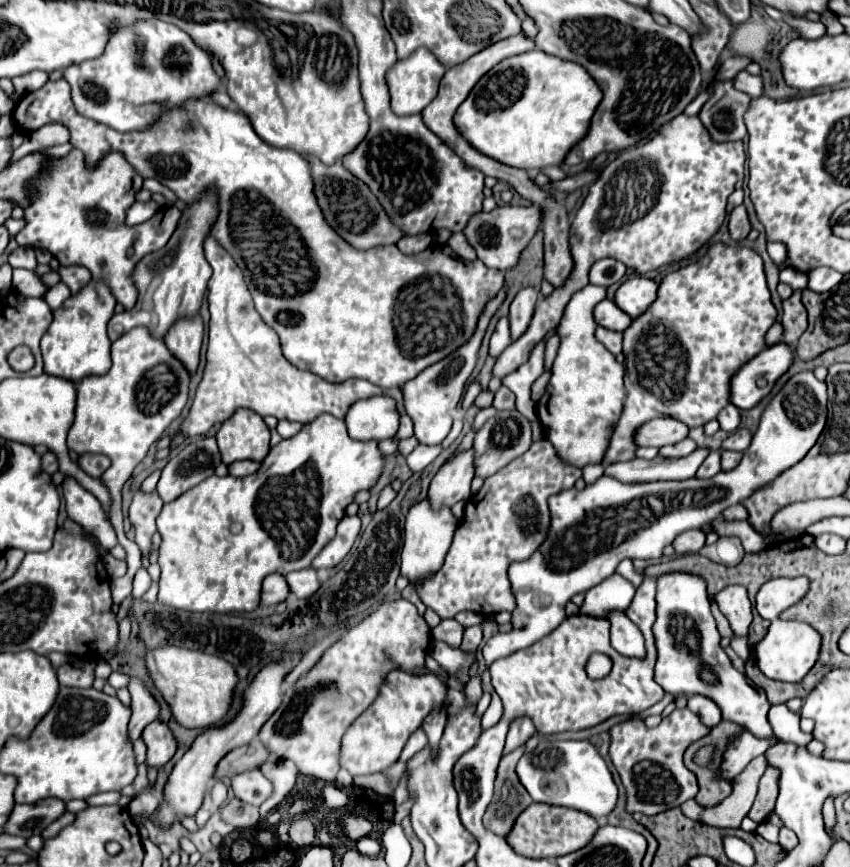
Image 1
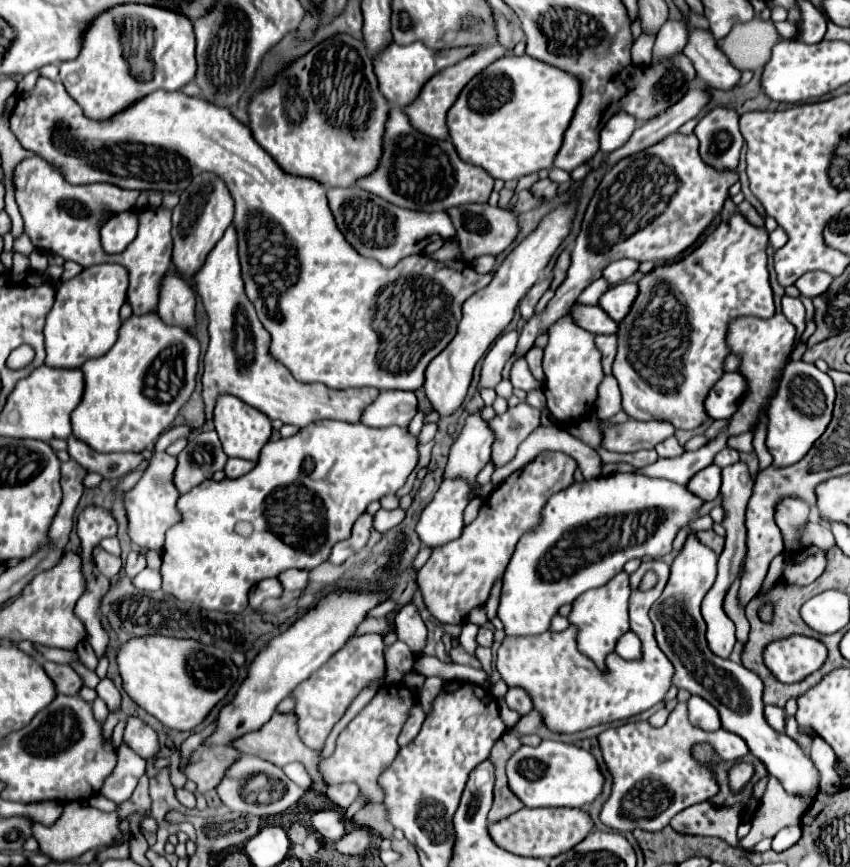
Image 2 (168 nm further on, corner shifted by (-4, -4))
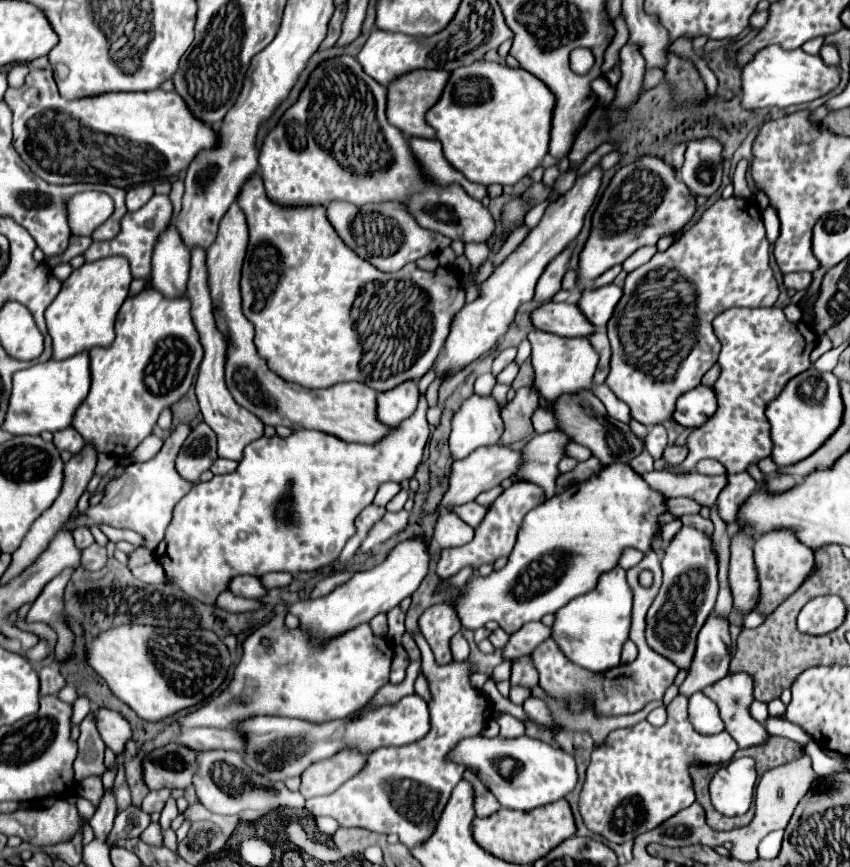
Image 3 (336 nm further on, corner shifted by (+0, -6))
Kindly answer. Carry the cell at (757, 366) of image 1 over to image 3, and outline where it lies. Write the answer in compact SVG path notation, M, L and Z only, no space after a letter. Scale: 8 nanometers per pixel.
M697 386L679 396L673 412L673 420L683 428L697 428L705 424L709 416L717 410L715 392L707 386Z

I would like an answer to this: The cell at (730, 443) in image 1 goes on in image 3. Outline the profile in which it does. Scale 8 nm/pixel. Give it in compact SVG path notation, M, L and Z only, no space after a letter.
M701 460L695 470L699 474L705 474L705 476L715 476L715 474L725 474L725 466L717 460Z

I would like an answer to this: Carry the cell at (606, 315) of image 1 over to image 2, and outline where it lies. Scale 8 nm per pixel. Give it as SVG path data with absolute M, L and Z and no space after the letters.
M575 304L571 314L581 328L585 328L593 334L617 334L617 322L613 322L613 318L609 318L605 314L605 310L601 310L601 306Z

